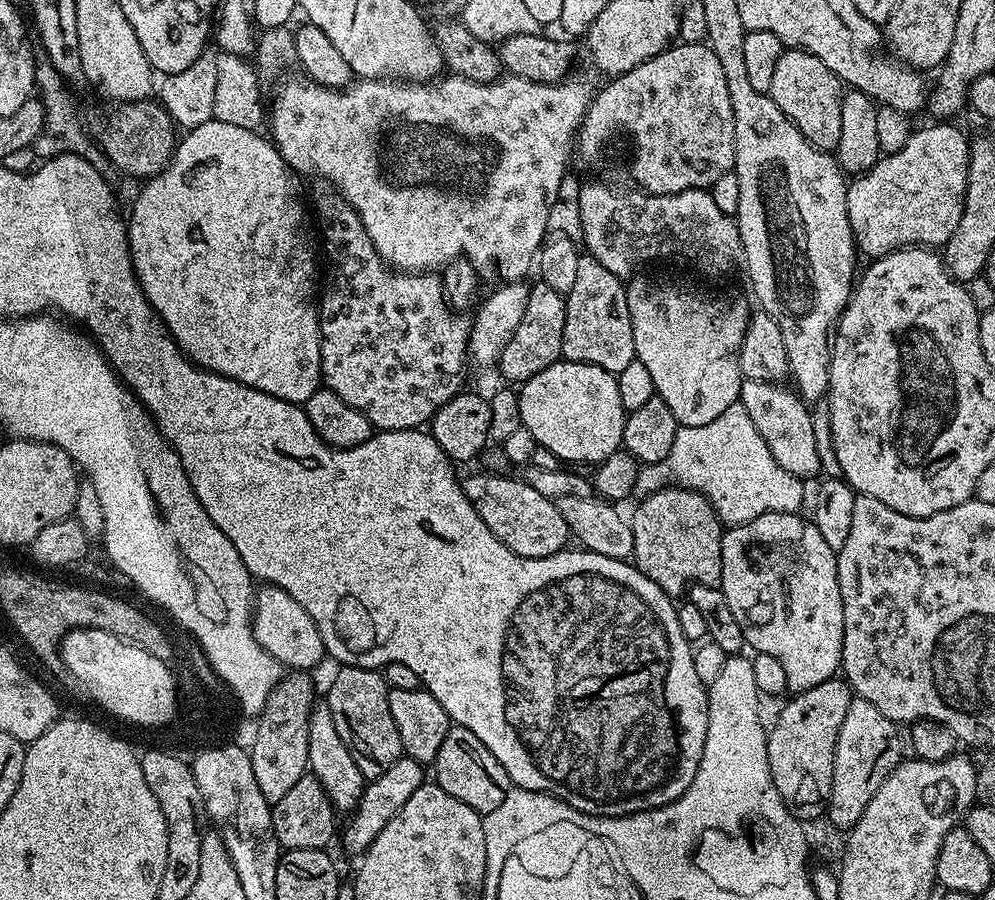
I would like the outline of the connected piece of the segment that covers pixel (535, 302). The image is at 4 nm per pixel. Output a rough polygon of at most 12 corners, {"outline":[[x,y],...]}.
{"outline":[[543,282],[528,290],[526,314],[498,369],[534,378],[562,356],[565,297]]}

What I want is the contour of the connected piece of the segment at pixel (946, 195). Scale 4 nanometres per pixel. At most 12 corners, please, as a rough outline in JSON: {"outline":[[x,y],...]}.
{"outline":[[932,122],[848,185],[868,258],[942,246],[969,137]]}

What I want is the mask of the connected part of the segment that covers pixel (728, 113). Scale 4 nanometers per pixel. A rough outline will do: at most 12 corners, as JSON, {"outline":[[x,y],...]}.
{"outline":[[676,42],[611,77],[574,137],[653,196],[736,167],[722,62]]}

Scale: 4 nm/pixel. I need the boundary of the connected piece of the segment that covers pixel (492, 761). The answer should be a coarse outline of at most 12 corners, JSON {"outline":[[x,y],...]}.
{"outline":[[459,726],[438,749],[434,782],[481,814],[510,791],[502,762]]}

